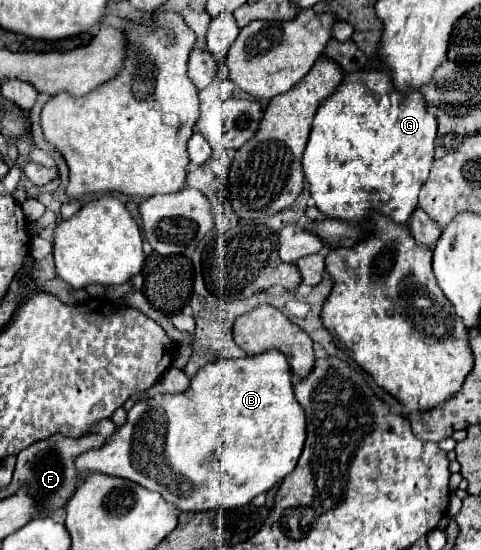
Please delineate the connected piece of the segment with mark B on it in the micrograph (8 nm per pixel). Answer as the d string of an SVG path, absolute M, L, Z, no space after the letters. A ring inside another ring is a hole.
M268 351L266 355L258 355L258 357L222 359L222 361L210 363L194 375L194 379L190 381L190 389L186 393L180 393L180 395L154 395L148 401L136 403L128 411L128 421L126 421L126 425L120 427L120 431L116 433L116 439L106 441L108 445L104 445L102 449L94 449L94 453L82 453L82 457L78 457L78 469L86 471L86 473L96 471L96 473L106 473L106 475L130 479L130 481L134 481L134 483L150 489L150 491L158 491L168 503L174 503L180 511L236 509L240 505L248 505L256 495L270 491L276 483L280 483L286 475L290 475L294 471L294 467L300 459L300 453L302 453L304 439L306 439L306 421L304 421L302 407L298 405L298 401L294 397L292 375L290 375L290 367L286 363L286 357L282 357L282 353L278 353L278 351Z

